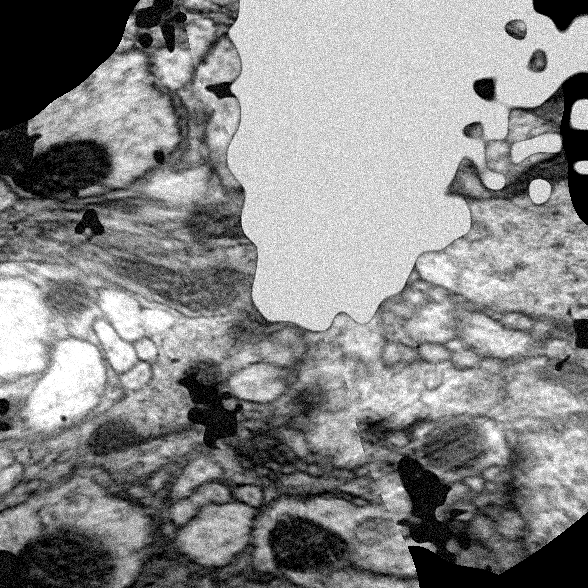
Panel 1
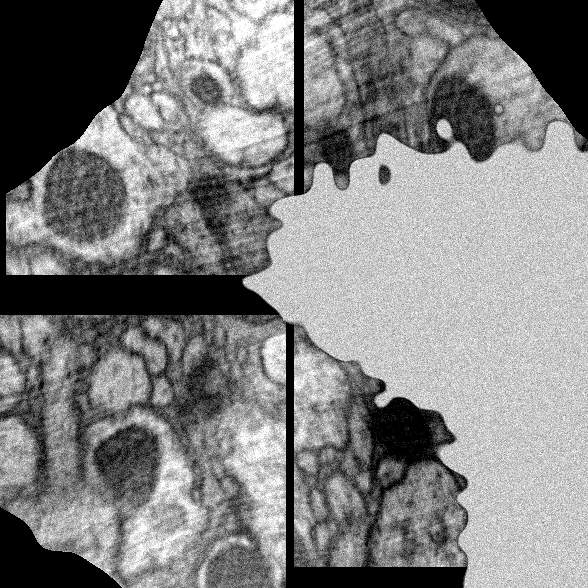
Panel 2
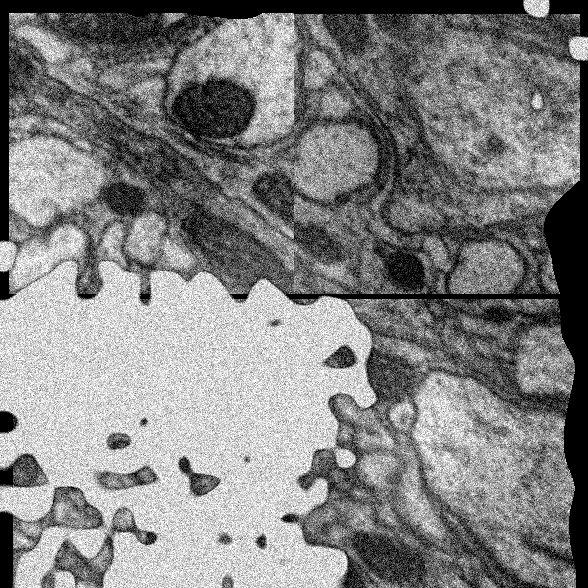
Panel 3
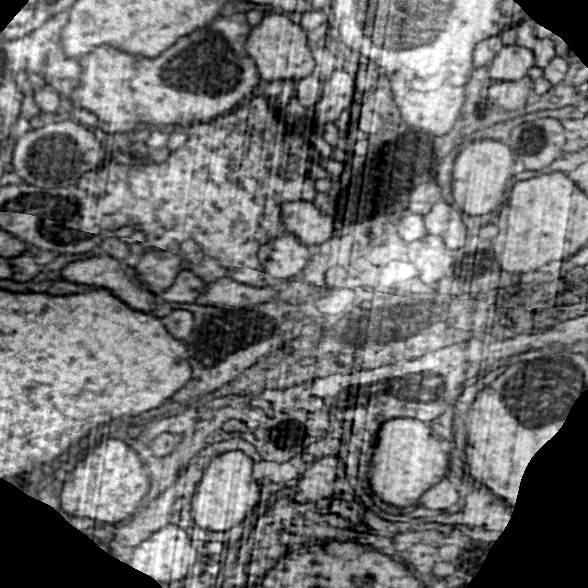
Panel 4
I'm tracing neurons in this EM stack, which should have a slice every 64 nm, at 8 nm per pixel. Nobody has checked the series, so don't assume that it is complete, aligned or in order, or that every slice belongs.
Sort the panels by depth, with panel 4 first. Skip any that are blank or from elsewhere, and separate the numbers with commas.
4, 3, 2, 1

